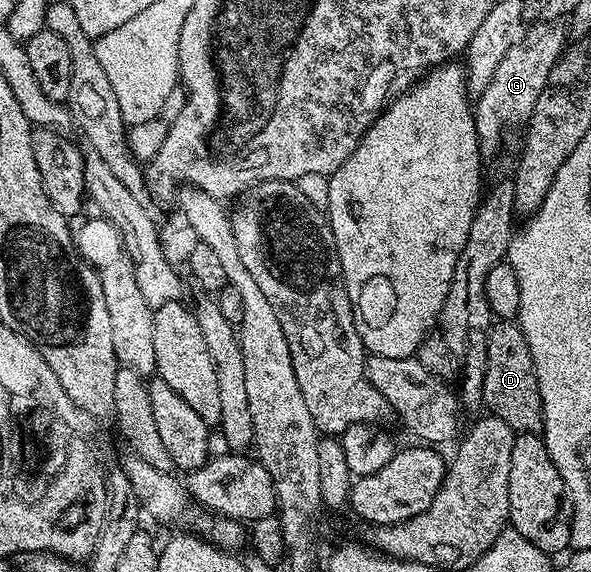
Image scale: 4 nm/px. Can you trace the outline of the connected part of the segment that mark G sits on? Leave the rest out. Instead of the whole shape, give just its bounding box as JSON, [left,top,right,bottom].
[476,22,567,159]

